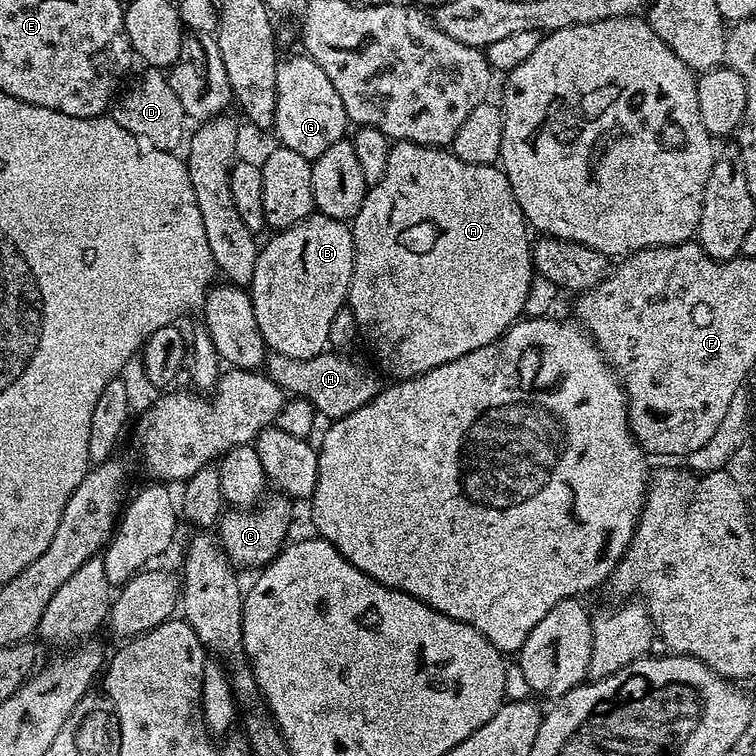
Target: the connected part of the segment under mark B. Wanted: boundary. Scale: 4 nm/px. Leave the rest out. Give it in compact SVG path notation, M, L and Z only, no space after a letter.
M313 214L293 228L277 231L273 236L276 237L256 253L254 278L250 285L258 330L271 351L302 360L314 358L329 347L330 322L334 322L334 314L345 307L348 299L348 287L354 270L351 227L343 220Z

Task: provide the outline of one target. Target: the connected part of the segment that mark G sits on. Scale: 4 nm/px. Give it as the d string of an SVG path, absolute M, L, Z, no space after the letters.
M307 54L299 55L293 60L281 59L278 63L278 94L272 128L280 139L277 140L279 147L294 150L302 154L302 158L313 161L329 146L334 146L334 142L345 139L350 121L346 106L342 106L342 98L338 98L338 90L334 90L322 66Z

